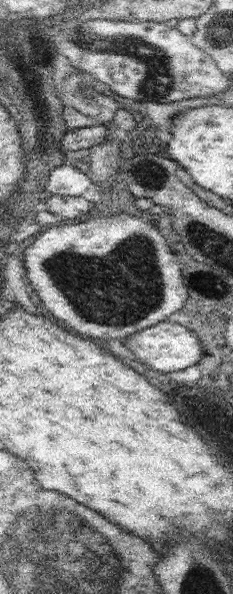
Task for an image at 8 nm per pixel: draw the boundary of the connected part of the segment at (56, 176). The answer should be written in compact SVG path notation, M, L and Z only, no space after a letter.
M63 163L49 174L46 190L52 194L81 196L92 182L90 174Z

